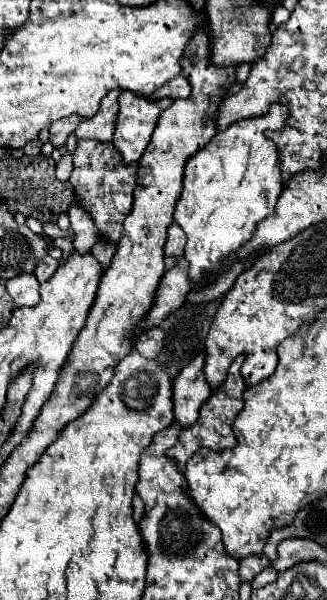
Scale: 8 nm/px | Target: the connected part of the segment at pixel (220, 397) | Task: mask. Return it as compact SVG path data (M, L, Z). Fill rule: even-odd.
M237 357L229 367L229 373L227 373L227 379L225 379L223 387L219 387L209 397L209 401L201 407L201 415L195 421L195 425L183 429L179 433L177 445L167 451L167 457L177 463L179 473L185 473L185 463L187 463L189 457L195 455L195 445L209 447L213 451L223 451L223 449L233 449L235 447L235 435L233 435L231 423L233 423L235 415L243 409L243 391L245 391L245 383L243 383L243 377L241 377L241 365L243 365L243 357Z

